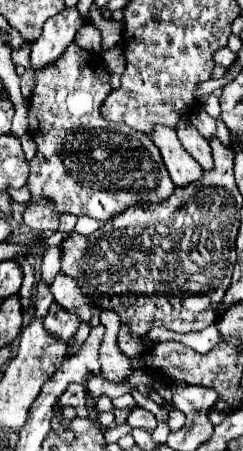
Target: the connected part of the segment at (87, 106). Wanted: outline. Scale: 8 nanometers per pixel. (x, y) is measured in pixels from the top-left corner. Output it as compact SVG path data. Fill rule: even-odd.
M75 42L53 64L35 70L29 134L37 144L37 154L29 162L31 174L27 180L33 200L49 198L57 204L59 212L109 220L129 208L129 204L155 202L173 194L175 186L169 180L169 172L165 172L157 146L151 140L137 140L139 136L131 128L109 124L99 116L99 106L109 92L109 72L101 60L91 60L91 54ZM91 130L95 134L87 134ZM105 132L111 132L111 142L97 138ZM105 152L111 154L111 166L95 166L97 160L103 160Z

